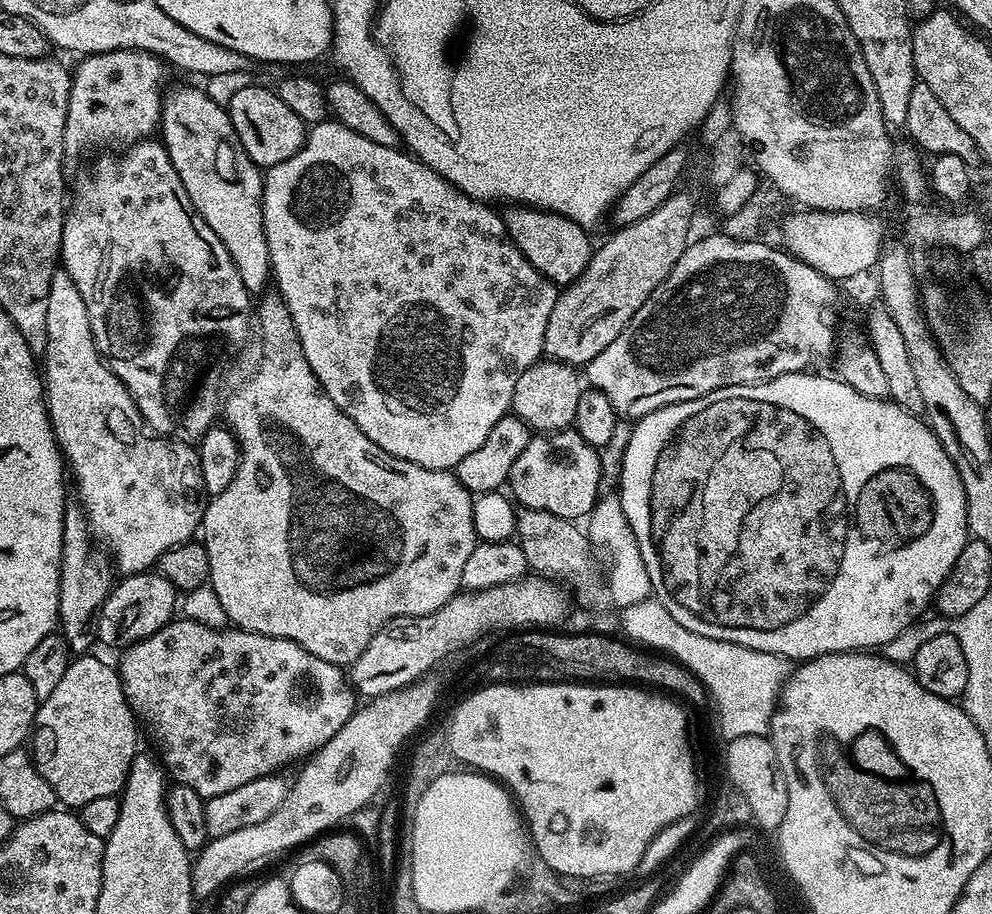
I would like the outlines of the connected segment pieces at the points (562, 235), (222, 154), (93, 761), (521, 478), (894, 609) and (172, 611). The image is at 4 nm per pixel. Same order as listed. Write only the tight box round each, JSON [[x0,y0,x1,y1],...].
[[502,206,594,286],[159,88,272,294],[30,655,138,810],[507,427,602,521],[618,370,970,662],[98,570,178,646]]

